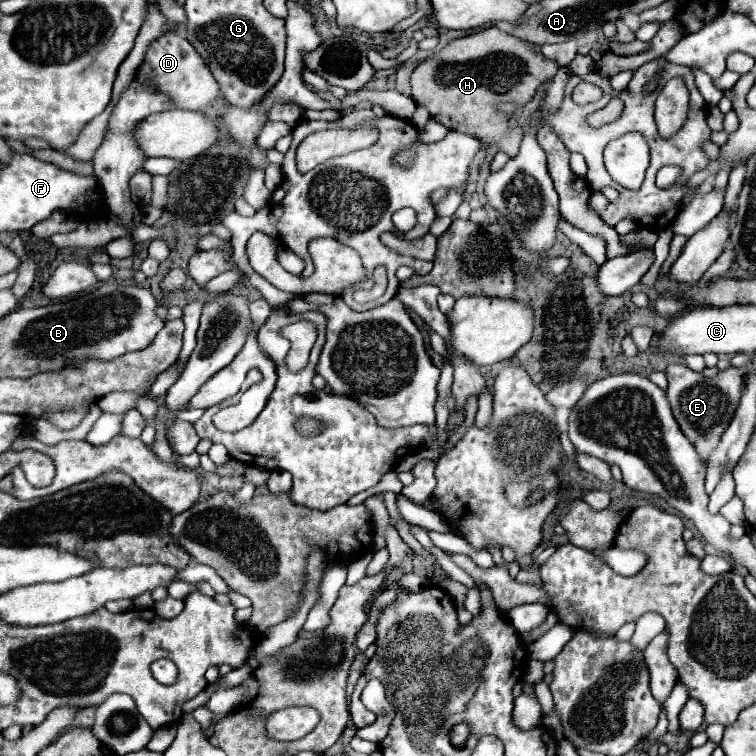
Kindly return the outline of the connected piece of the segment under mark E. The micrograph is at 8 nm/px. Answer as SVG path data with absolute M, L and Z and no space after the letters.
M670 364L666 368L666 376L668 376L666 398L684 436L690 442L696 442L702 436L716 436L716 438L722 436L722 432L728 428L738 408L742 388L746 384L744 368L732 366L728 370L718 372L714 378L704 378L700 372L694 372L684 364Z

